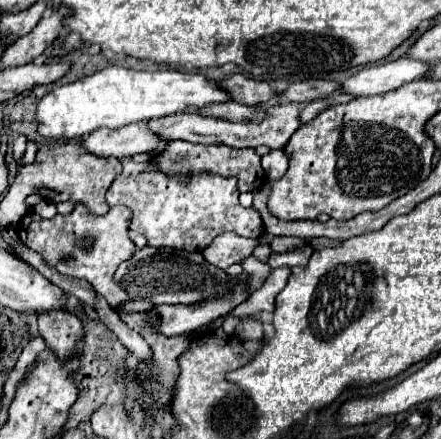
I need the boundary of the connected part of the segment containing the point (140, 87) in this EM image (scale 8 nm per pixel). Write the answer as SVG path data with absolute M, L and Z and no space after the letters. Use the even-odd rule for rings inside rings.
M107 67L99 73L93 73L69 85L61 85L47 93L37 107L39 133L47 139L81 139L99 127L119 129L129 123L149 121L155 117L185 111L187 107L203 107L227 99L229 95L225 89L219 89L215 81L209 81L197 73L135 71L125 67Z

